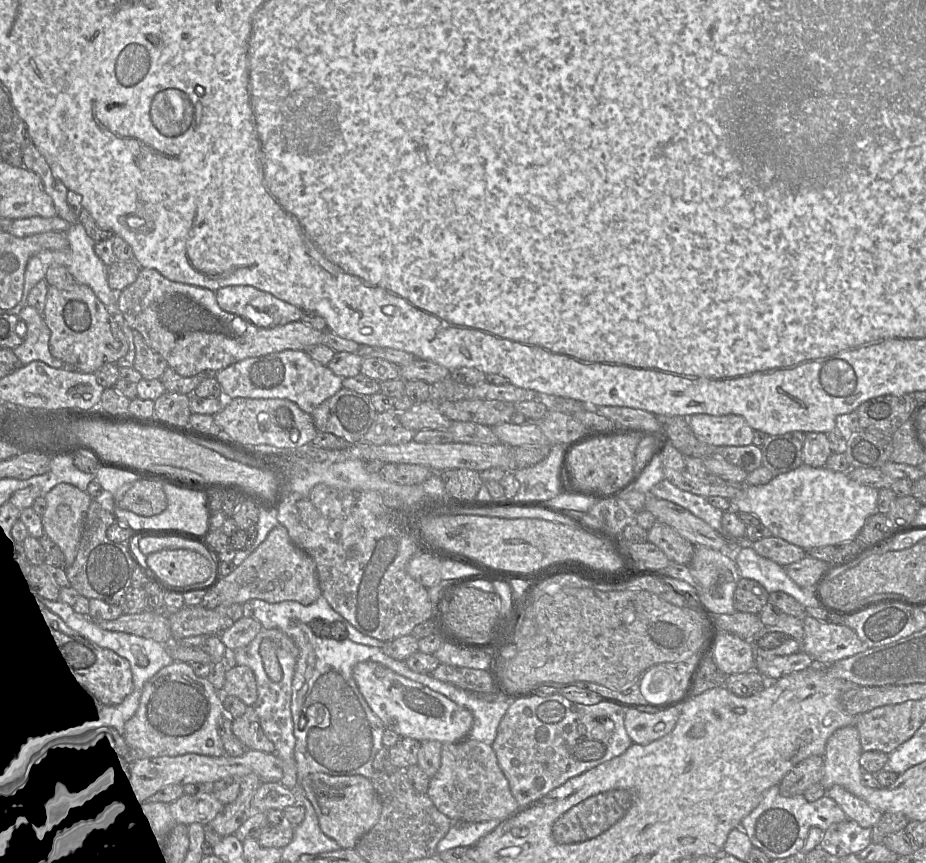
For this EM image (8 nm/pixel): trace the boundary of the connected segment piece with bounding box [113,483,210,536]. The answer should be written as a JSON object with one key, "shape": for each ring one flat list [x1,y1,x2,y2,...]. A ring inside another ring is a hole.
{"shape":[[164,483,163,490,167,497,168,506,162,513,150,517,139,516,119,508,114,502,113,515,116,522,128,527,133,532,176,531,191,536,202,534,206,529,207,518,210,516,207,509,207,496,199,492,179,489,168,483]]}

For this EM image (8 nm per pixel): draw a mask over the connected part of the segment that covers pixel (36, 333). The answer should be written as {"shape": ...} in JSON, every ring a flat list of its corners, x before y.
{"shape":[[26,305,18,316,26,326,26,335,22,344,13,349,19,365,41,361,53,368,68,369,69,366,66,363,51,355,49,349,50,330,37,309]]}

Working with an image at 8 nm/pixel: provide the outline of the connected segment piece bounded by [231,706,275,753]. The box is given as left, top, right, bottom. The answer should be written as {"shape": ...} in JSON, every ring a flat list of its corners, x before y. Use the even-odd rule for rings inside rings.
{"shape":[[248,706,245,713,232,720,232,732,247,750,274,753,274,744,266,737,258,717,252,706]]}

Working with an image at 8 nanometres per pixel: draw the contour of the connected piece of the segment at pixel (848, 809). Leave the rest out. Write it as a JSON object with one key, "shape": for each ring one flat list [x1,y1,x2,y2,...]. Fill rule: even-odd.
{"shape":[[839,785,826,790,826,795,840,806,848,819,855,821,863,828,872,829,883,814]]}

